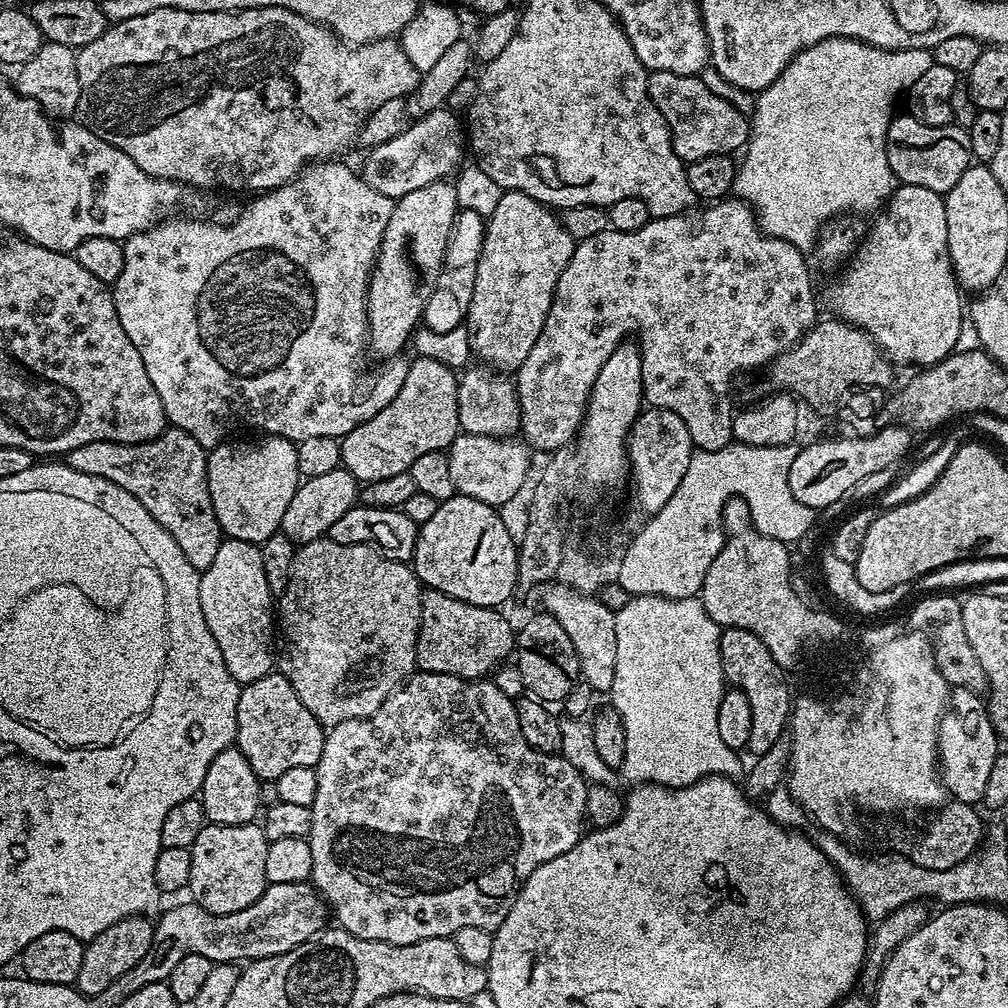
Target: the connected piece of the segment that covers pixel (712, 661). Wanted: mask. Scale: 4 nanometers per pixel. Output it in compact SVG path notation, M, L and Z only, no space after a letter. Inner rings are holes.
M634 596L625 599L621 608L615 609L616 633L618 634L618 654L616 655L616 669L610 699L620 715L620 724L624 727L624 772L632 782L659 784L665 788L685 788L694 782L703 780L705 776L726 776L740 778L745 775L746 764L740 761L741 753L735 748L726 746L718 734L718 706L722 702L726 691L724 678L724 655L720 652L721 625L715 624L706 614L704 604L696 596L673 598L670 596Z

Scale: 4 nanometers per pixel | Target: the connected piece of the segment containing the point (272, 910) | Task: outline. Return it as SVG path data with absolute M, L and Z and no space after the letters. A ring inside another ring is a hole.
M311 883L269 884L264 893L246 910L234 914L214 914L195 902L176 904L164 913L159 913L160 921L155 921L152 929L150 950L146 958L127 972L123 983L128 992L137 992L147 984L167 981L168 975L190 954L202 954L202 958L213 964L232 964L236 960L251 962L267 956L280 956L286 950L306 942L325 927L326 904Z

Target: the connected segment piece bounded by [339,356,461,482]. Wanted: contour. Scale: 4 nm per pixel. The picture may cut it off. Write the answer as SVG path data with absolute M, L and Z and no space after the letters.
M420 356L409 363L406 382L402 382L402 390L374 418L364 420L357 428L350 430L339 441L340 459L343 467L359 482L371 482L382 478L394 478L394 474L402 474L411 469L414 458L431 452L447 450L456 437L461 435L460 418L458 416L458 383L457 373L452 373L440 360L432 356Z

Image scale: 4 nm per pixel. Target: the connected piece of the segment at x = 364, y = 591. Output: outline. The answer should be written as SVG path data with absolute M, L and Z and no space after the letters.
M321 538L319 540L310 541L308 544L299 545L296 549L296 557L294 558L294 566L292 567L292 573L290 574L290 582L286 586L286 590L279 597L278 600L278 628L284 631L284 649L279 649L278 652L278 671L287 678L290 682L290 686L294 686L294 692L302 698L302 704L310 710L310 714L314 714L314 718L318 718L318 722L325 726L331 726L334 724L341 724L347 720L366 720L374 715L382 706L382 702L386 702L386 698L392 692L396 691L409 676L413 675L417 671L416 667L416 632L420 628L420 593L422 591L422 585L420 579L416 576L415 571L407 563L392 560L389 556L385 556L383 552L372 547L371 544L339 544L337 540L331 538Z

